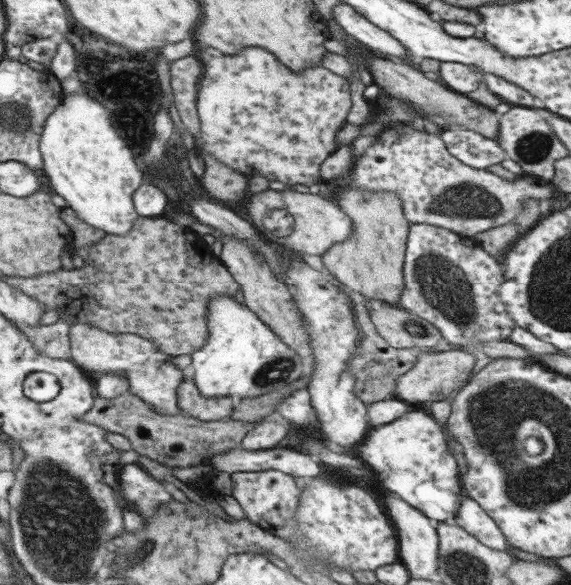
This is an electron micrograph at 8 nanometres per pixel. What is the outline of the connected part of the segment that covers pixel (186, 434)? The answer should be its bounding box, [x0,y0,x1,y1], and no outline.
[83,390,256,466]

